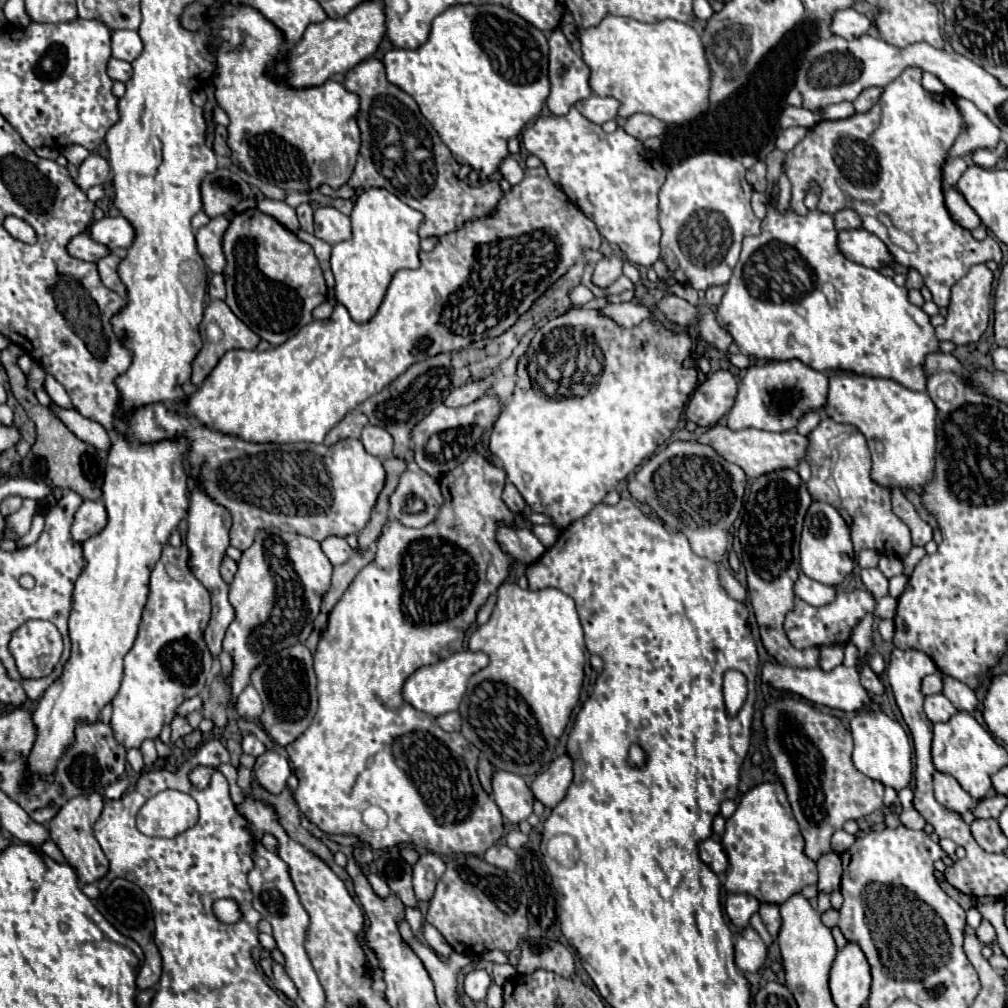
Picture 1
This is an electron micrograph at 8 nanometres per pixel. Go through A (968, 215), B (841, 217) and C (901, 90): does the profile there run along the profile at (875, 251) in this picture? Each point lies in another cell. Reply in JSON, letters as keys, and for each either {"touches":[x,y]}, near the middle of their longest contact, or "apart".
{"A":"apart","B":{"touches":[850,229]},"C":{"touches":[879,239]}}

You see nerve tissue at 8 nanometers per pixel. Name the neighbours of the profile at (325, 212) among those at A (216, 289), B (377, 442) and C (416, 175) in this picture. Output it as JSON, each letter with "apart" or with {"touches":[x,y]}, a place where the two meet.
{"A":"apart","B":"apart","C":"apart"}

